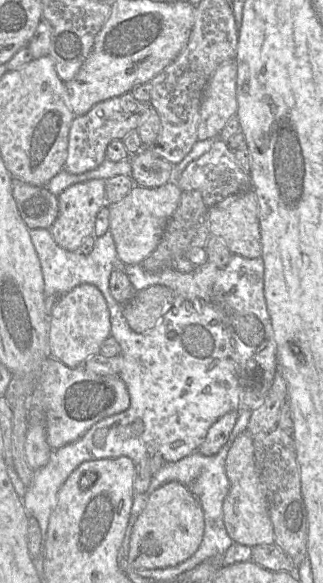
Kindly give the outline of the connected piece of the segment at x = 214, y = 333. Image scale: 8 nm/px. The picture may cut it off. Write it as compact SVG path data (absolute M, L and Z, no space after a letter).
M31 229L29 234L40 260L48 316L58 299L78 285L92 284L103 294L110 313L111 337L121 347L123 365L119 377L126 384L130 395L130 406L126 411L97 423L78 440L52 450L48 463L34 471L33 481L22 502L28 515L36 518L40 526L40 549L43 555L49 518L57 505L58 492L79 465L86 461L121 456L126 456L136 463L147 454L148 444L158 446L166 463L176 462L198 451L209 428L219 418L229 412L253 411L262 405L277 372L278 361L276 341L264 296L264 262L261 257L246 258L232 254L224 268L207 262L196 266L189 273L173 268L153 273L146 271L142 264L125 265L124 272L136 291L158 284L167 286L173 295L169 309L155 327L145 333L137 333L124 318L123 306L118 304L110 293L110 275L118 267L118 262L121 262L110 230L95 238L94 248L89 254L63 249L55 242L49 229Z

